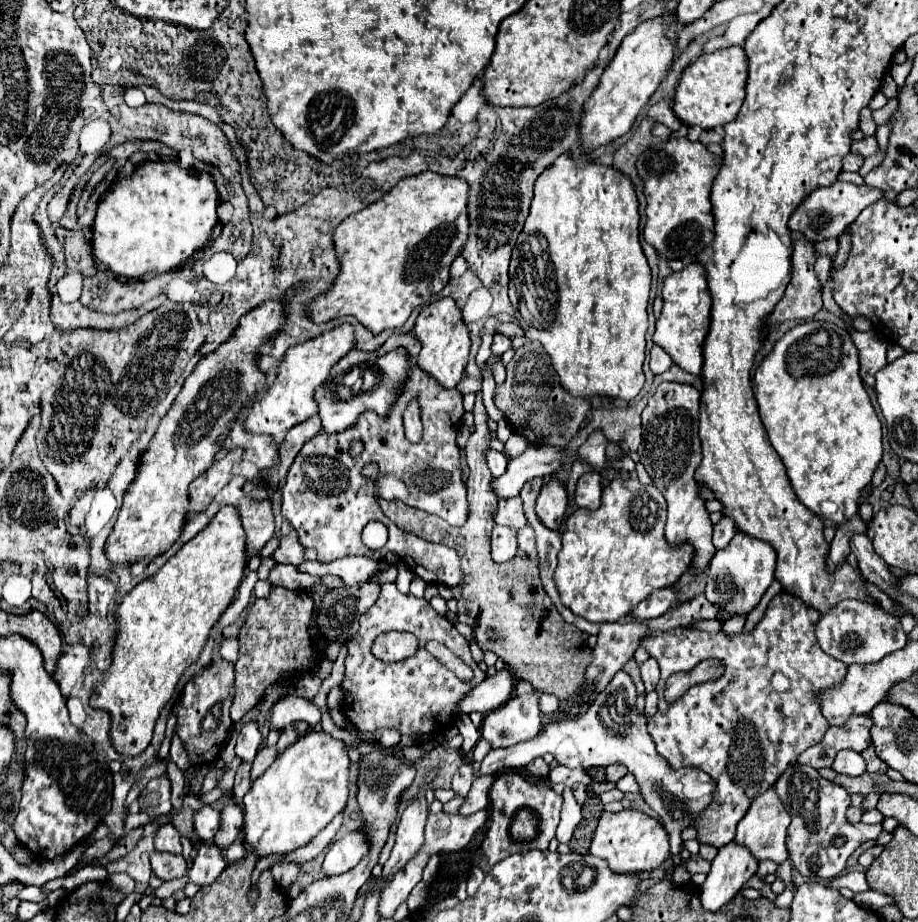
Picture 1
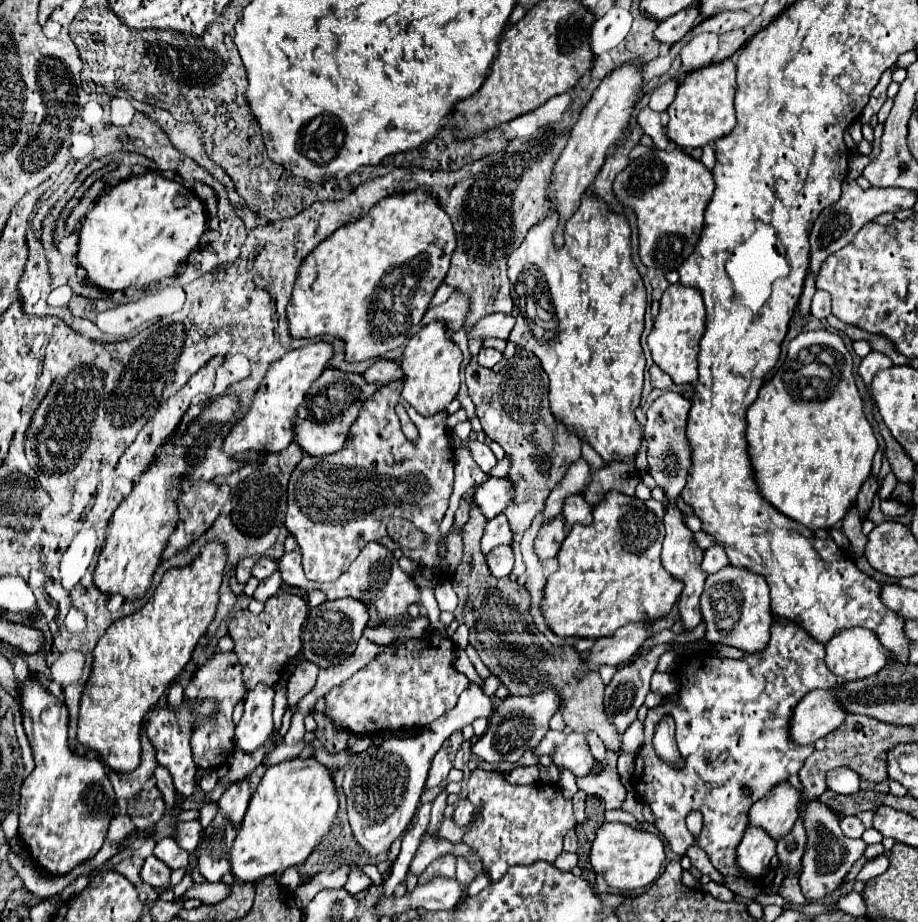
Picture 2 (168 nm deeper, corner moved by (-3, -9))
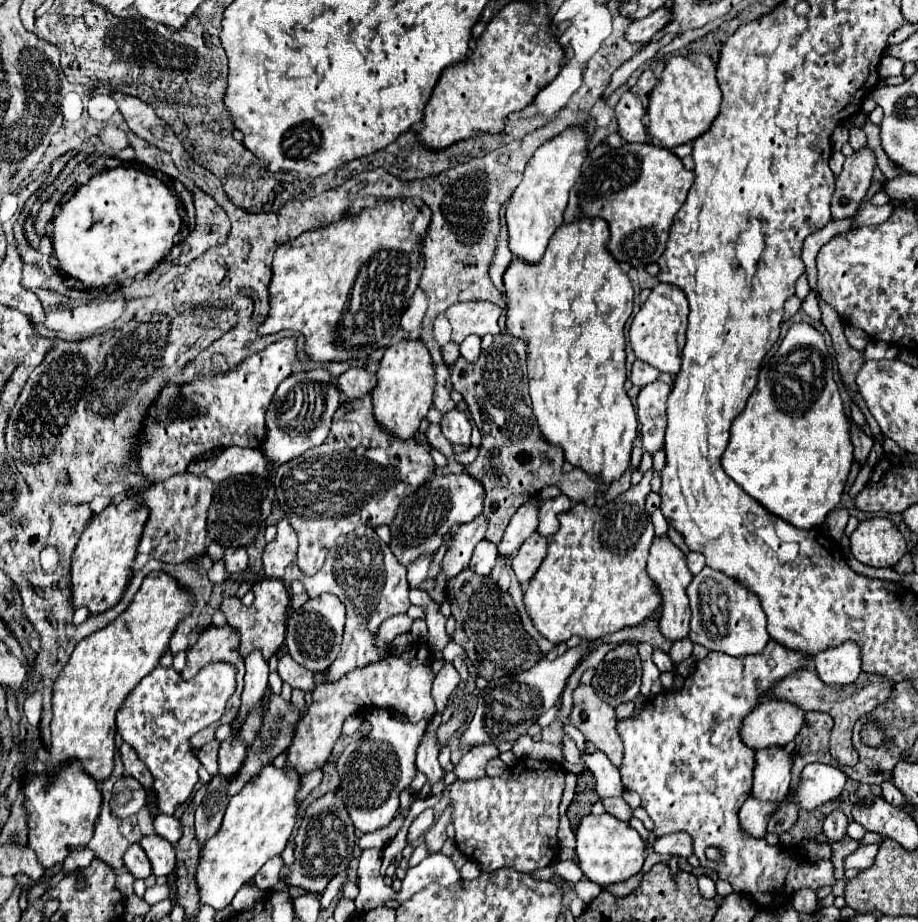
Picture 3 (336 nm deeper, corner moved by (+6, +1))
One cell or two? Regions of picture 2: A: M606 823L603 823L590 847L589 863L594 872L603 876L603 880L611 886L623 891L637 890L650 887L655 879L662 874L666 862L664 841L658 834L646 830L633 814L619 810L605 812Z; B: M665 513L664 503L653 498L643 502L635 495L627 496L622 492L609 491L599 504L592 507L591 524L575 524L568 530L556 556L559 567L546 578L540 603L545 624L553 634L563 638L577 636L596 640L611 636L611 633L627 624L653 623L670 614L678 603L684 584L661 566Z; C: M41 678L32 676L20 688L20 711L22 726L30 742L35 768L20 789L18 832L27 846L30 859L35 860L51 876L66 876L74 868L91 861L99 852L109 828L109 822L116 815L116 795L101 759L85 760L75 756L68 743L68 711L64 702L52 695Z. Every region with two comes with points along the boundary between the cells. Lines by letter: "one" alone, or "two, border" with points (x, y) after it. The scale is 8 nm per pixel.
A: two, border (606, 823), (609, 821), (620, 821), (637, 829), (645, 828)
B: one
C: one

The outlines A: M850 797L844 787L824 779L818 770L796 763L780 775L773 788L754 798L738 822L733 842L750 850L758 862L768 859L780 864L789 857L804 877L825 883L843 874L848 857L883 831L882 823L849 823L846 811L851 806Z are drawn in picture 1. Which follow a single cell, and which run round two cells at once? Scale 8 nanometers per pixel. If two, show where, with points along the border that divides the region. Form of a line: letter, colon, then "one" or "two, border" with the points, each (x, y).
A: two, border (774, 788), (774, 792), (790, 818), (784, 839), (789, 856)

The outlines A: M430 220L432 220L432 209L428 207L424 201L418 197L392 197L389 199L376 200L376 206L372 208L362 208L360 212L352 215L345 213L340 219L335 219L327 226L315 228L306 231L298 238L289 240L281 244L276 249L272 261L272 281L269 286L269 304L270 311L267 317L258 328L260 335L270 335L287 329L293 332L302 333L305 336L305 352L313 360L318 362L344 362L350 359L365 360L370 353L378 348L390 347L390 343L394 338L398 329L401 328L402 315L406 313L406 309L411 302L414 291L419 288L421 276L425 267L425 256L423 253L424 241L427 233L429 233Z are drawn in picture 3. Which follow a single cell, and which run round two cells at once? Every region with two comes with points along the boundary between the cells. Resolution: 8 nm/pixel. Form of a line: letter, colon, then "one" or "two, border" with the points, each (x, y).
A: one

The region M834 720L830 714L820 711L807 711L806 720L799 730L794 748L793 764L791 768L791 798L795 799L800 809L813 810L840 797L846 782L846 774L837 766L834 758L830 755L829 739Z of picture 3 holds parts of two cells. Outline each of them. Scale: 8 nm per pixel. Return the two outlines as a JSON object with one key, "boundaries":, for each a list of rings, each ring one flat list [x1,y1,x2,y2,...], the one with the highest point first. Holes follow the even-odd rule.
{"boundaries":[[[807,711,806,720,799,730,794,748,793,764,791,768,790,795,794,794,802,777,802,769,814,762,821,762,837,766,834,758,830,755,829,739,834,720,830,714,820,711]],[[821,762,810,763,802,769,802,777,791,798,800,809,813,810,840,797,846,782,840,766]]]}

